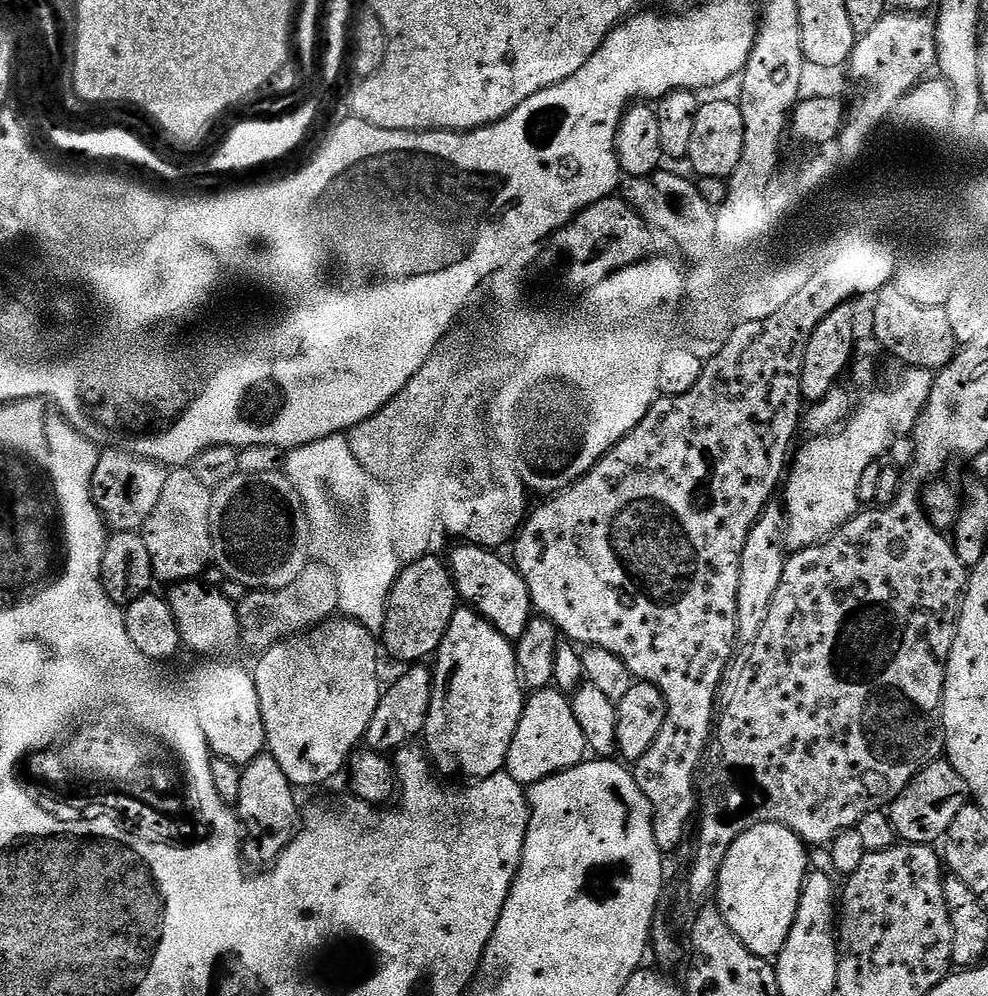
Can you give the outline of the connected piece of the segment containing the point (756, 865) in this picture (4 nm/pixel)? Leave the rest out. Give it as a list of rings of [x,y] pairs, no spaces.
[[[755,824],[728,847],[714,889],[714,903],[742,946],[765,958],[780,955],[798,914],[800,891],[810,871],[803,840],[781,824]]]

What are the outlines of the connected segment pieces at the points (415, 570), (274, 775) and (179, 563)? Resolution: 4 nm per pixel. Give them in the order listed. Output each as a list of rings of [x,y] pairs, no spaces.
[[[436,554],[418,558],[418,562],[401,567],[392,592],[388,596],[388,605],[384,608],[384,627],[382,629],[382,648],[404,666],[412,666],[435,657],[446,626],[454,618],[458,607],[456,584],[452,580],[449,565],[439,560]]]
[[[265,750],[258,758],[243,765],[238,819],[246,833],[242,840],[242,856],[249,865],[271,865],[292,843],[302,820],[302,808],[296,805],[295,794],[294,786],[286,774],[282,774],[282,766],[274,762],[271,752]]]
[[[180,466],[169,471],[166,487],[158,497],[154,514],[145,522],[142,535],[146,550],[150,550],[150,566],[153,577],[165,586],[183,584],[185,580],[196,580],[212,559],[212,509],[213,489],[207,488],[194,474],[191,467]]]

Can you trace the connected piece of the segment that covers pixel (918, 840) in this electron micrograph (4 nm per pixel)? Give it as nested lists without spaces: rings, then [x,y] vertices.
[[[941,758],[928,764],[908,783],[906,790],[898,794],[898,798],[887,809],[897,837],[906,844],[931,844],[943,841],[944,835],[950,830],[950,822],[958,818],[958,810],[962,810],[969,803],[968,787],[960,780],[960,775],[947,758]]]

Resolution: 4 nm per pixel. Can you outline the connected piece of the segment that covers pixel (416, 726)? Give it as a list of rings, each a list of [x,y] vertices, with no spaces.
[[[428,666],[409,667],[389,688],[387,685],[381,691],[378,710],[374,710],[374,718],[370,718],[370,726],[363,739],[363,743],[369,749],[378,753],[392,754],[423,737],[426,714],[430,714],[432,678],[434,675],[431,667],[424,667]]]

